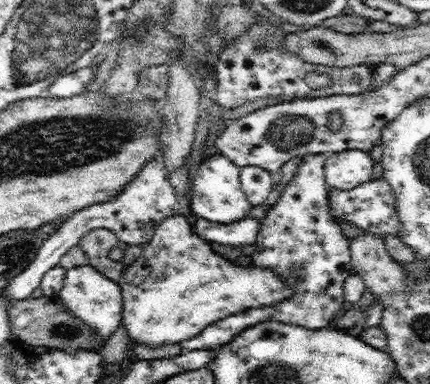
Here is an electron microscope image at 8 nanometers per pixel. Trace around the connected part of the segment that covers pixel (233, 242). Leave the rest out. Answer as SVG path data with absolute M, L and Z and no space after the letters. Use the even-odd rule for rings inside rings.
M251 214L230 224L215 223L198 217L194 226L198 236L209 244L219 243L239 248L254 244L261 228L260 221Z

